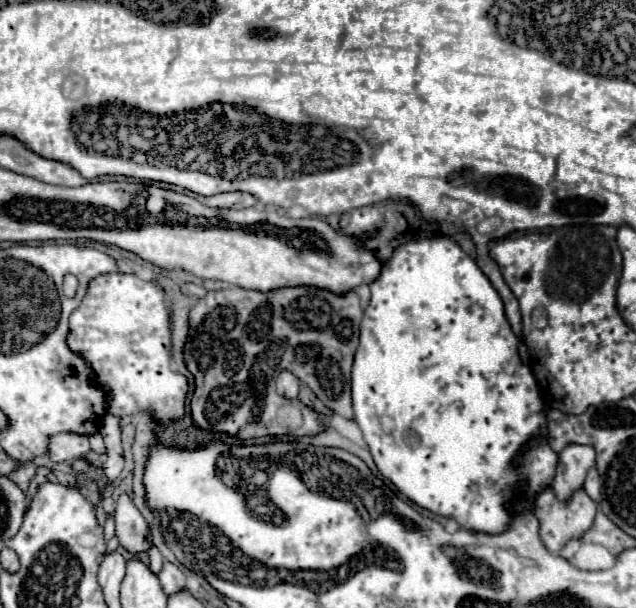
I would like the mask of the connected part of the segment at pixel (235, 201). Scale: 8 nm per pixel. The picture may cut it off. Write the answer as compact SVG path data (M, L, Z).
M187 190L187 195L193 196L206 206L213 206L213 208L219 208L219 206L225 206L225 208L249 208L249 206L257 204L257 198L253 194L247 194L247 192L223 192L223 194L205 197Z

